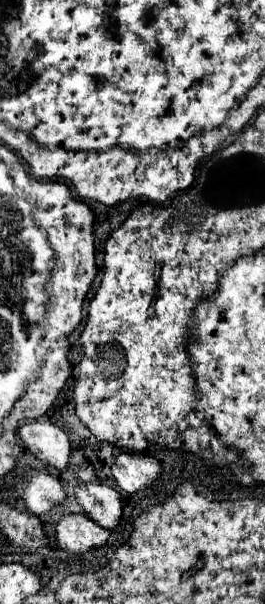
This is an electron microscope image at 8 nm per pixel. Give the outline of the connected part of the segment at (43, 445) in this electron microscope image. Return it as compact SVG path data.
M28 421L18 429L28 451L58 469L66 469L70 461L70 439L58 425L50 421Z

